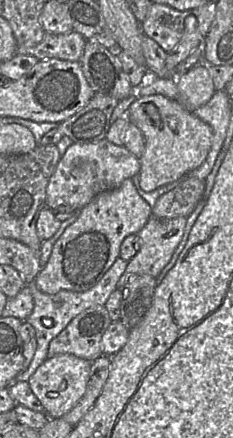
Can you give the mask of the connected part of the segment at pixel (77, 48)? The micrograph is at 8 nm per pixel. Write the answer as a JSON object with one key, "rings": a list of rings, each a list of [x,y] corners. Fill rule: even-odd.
{"rings":[[[75,31],[66,34],[45,32],[42,41],[33,47],[17,45],[17,54],[31,55],[39,61],[56,58],[67,61],[79,61],[86,44],[86,39]]]}

